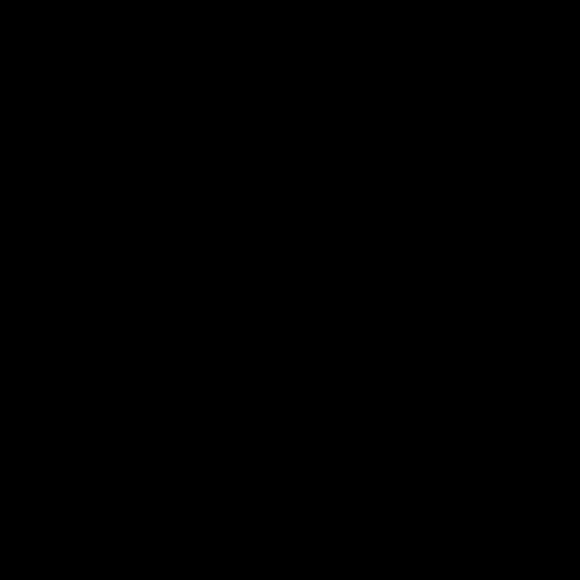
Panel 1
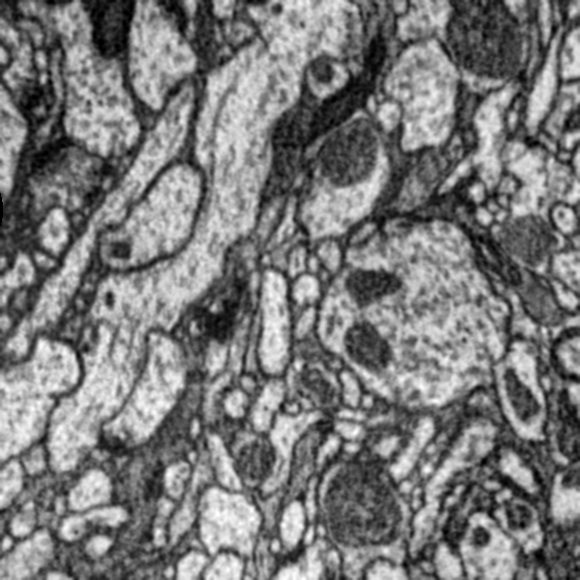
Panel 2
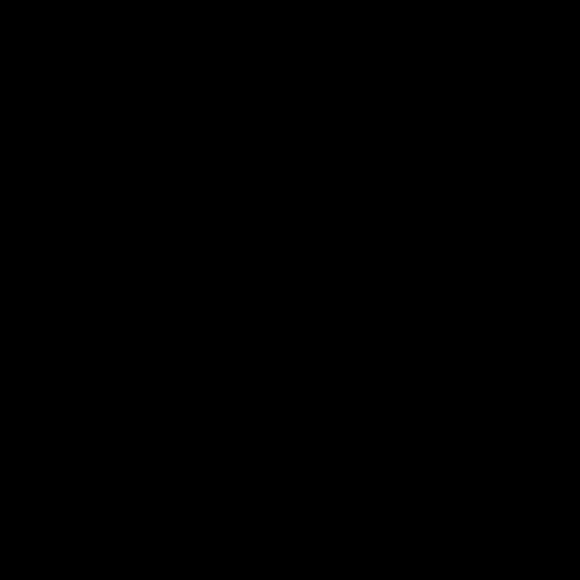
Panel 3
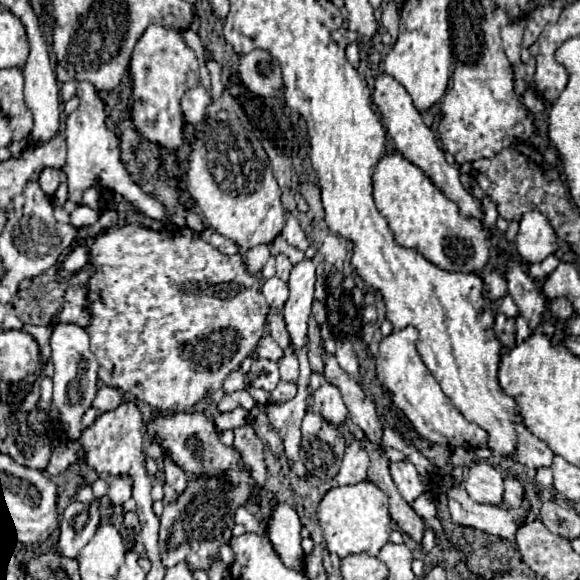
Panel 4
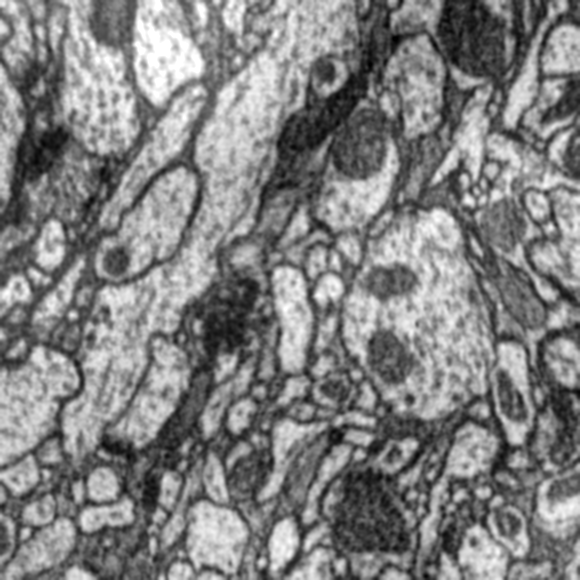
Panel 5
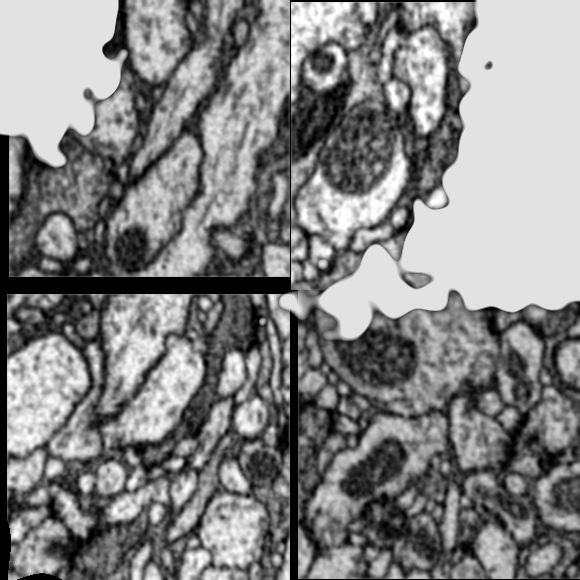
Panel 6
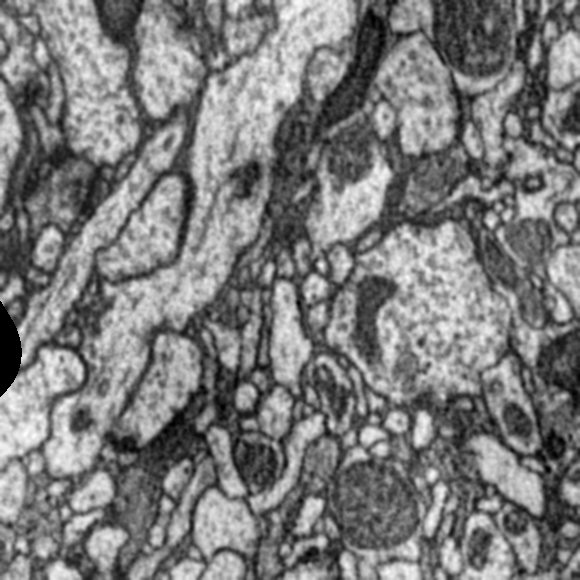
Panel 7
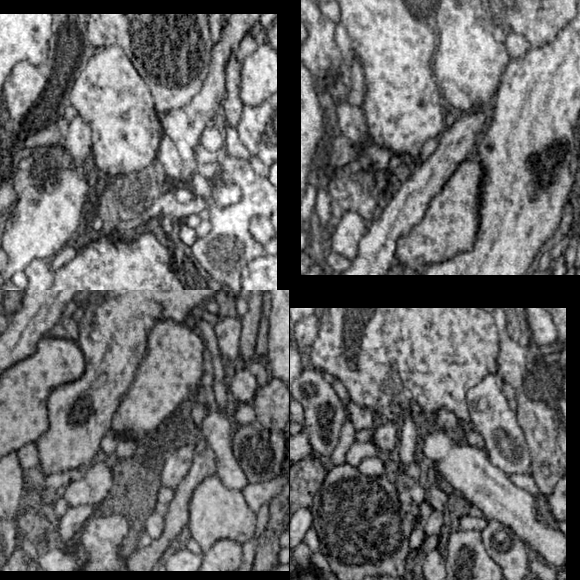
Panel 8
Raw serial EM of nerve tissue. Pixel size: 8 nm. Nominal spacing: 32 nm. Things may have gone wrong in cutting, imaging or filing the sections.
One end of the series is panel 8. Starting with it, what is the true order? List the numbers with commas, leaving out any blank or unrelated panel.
8, 7, 2, 5, 4, 6

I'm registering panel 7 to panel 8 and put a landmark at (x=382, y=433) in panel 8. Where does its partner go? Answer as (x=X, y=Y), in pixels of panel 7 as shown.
(x=397, y=416)

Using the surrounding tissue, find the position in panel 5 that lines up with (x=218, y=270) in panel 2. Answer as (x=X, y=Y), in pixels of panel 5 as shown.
(x=217, y=273)

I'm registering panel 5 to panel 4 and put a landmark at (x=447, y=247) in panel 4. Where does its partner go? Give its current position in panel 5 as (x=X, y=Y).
(x=127, y=258)

